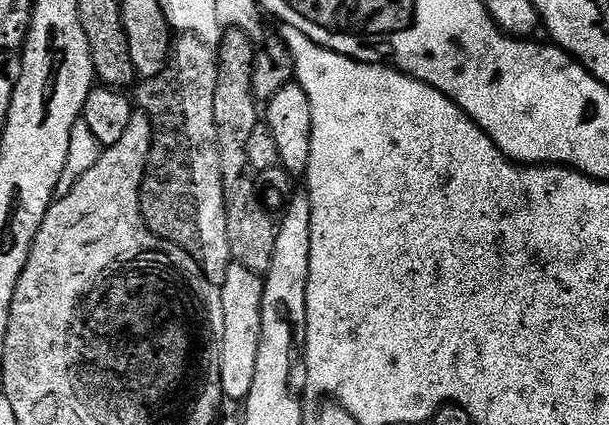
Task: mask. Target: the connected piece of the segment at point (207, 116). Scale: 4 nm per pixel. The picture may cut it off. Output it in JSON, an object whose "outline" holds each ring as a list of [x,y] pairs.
{"outline":[[[180,35],[173,40],[172,48],[168,51],[166,67],[158,75],[147,78],[143,83],[137,84],[134,89],[134,101],[137,106],[152,121],[152,150],[148,160],[148,169],[144,173],[144,182],[140,188],[140,213],[144,216],[144,222],[149,231],[162,241],[168,241],[176,245],[182,251],[186,251],[198,263],[200,270],[204,272],[209,283],[219,286],[226,279],[226,271],[232,266],[232,252],[230,251],[230,239],[226,235],[226,182],[220,174],[220,160],[218,159],[218,131],[214,123],[214,87],[218,83],[216,74],[216,55],[209,46],[202,44],[197,37]]]}

